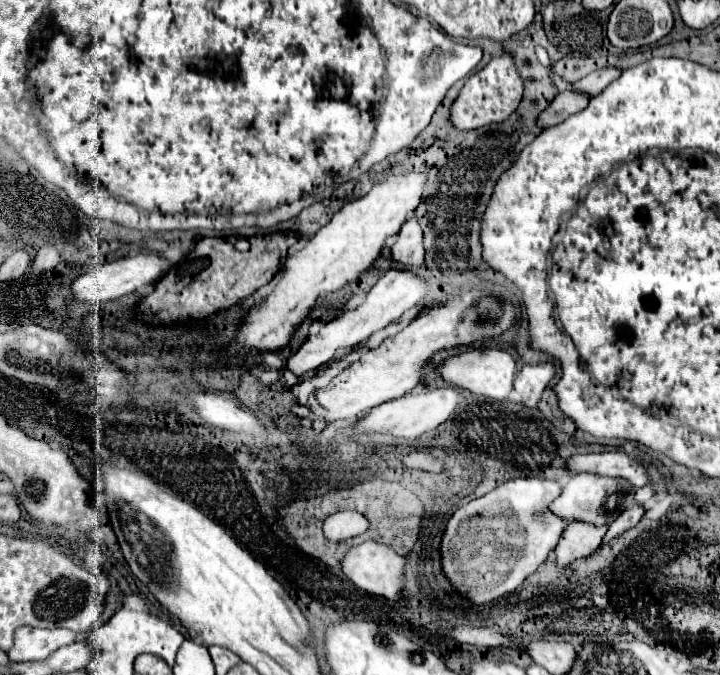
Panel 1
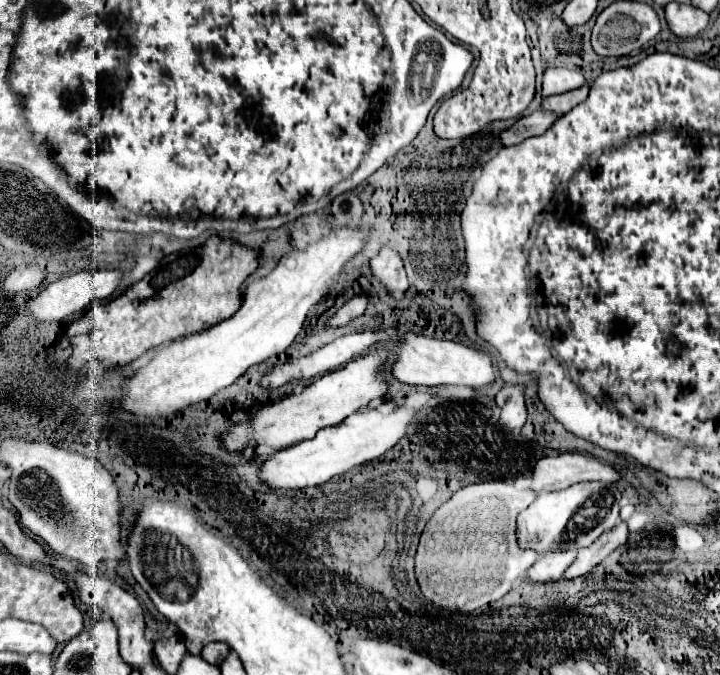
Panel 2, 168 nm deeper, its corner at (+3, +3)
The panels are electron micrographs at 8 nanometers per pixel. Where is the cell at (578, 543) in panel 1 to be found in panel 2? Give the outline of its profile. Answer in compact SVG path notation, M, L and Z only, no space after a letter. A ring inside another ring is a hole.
M551 551L541 555L535 565L531 565L531 569L527 571L527 579L531 583L551 583L561 579L563 571L573 563L575 559L575 551Z

